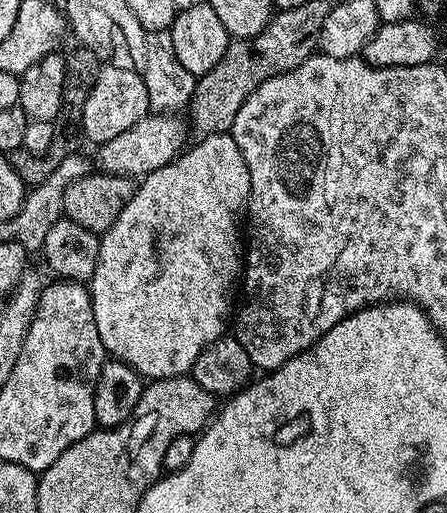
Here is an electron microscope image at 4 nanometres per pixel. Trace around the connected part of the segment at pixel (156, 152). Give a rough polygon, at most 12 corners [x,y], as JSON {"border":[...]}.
{"border":[[151,112],[97,146],[97,172],[141,179],[183,152],[181,116]]}

